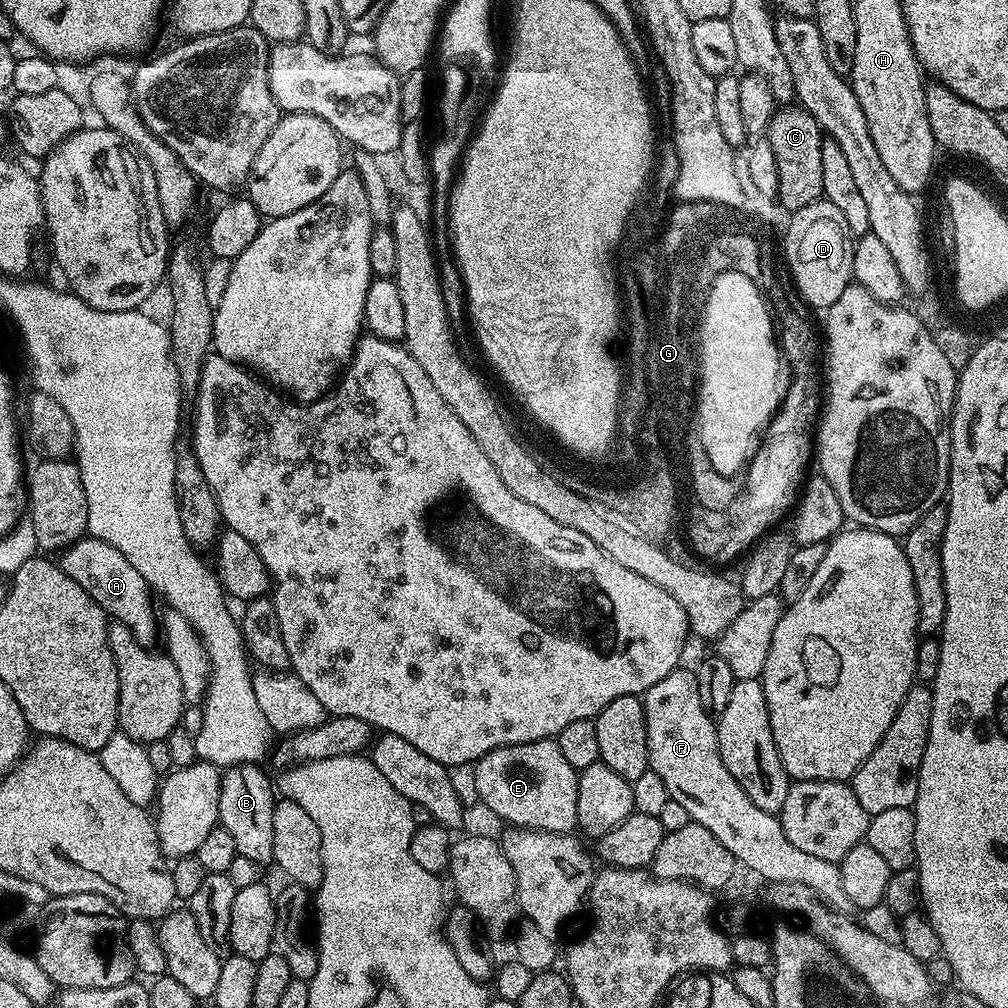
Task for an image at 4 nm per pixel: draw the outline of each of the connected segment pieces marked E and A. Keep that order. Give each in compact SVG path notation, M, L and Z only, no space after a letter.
M555 739L507 744L476 761L479 803L485 804L505 825L533 828L535 832L571 833L577 827L578 770L566 762Z
M91 538L77 540L59 553L58 563L67 576L74 578L74 582L78 582L78 586L82 586L82 590L86 590L94 602L98 602L98 606L109 618L126 626L126 630L134 634L137 642L144 647L151 647L155 638L157 641L160 627L158 612L155 612L152 600L153 591L142 574L138 574L138 570L126 562L117 548Z

